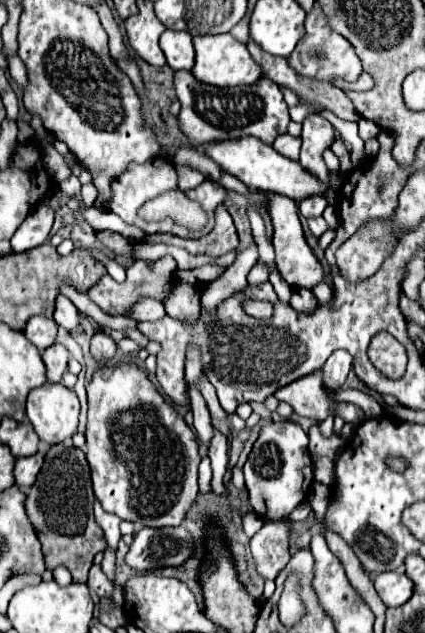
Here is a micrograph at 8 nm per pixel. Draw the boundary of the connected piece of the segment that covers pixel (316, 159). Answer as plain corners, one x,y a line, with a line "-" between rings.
320,115
306,117
308,121
302,123
302,153
300,153
300,165
310,171
326,189
332,189
332,171
326,167
322,153
324,149
330,149
330,145
336,141
336,129
330,121
326,121

